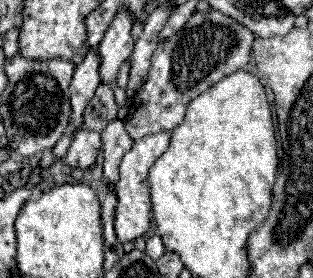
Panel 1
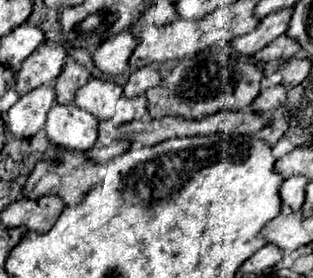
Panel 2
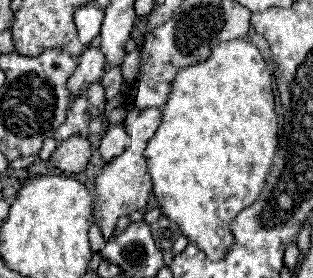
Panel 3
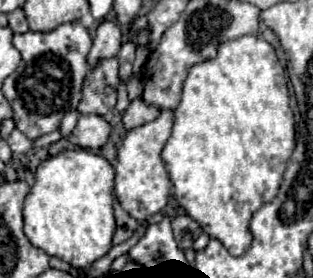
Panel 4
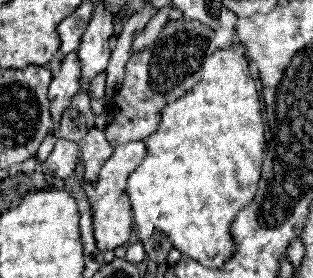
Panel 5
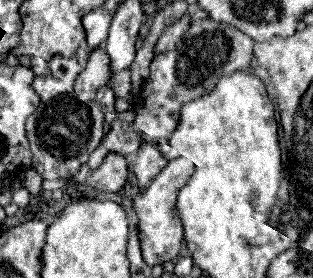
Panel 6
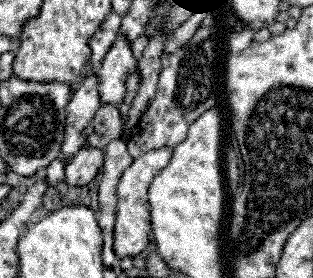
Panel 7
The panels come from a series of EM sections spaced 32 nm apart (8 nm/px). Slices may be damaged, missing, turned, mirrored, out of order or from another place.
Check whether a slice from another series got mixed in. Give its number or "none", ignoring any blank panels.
2

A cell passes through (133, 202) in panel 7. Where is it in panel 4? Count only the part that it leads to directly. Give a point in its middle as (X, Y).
(143, 185)

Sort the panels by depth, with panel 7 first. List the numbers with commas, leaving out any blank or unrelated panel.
7, 1, 5, 6, 3, 4

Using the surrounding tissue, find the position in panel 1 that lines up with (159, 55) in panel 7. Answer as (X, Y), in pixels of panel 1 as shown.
(154, 38)

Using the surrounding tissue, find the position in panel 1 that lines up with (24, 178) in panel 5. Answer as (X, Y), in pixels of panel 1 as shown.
(46, 168)

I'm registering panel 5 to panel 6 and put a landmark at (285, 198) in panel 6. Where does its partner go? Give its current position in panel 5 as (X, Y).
(271, 173)

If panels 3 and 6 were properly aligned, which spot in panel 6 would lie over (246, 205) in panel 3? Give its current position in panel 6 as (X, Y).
(279, 253)

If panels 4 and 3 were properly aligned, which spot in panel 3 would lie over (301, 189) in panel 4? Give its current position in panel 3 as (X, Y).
(283, 196)

